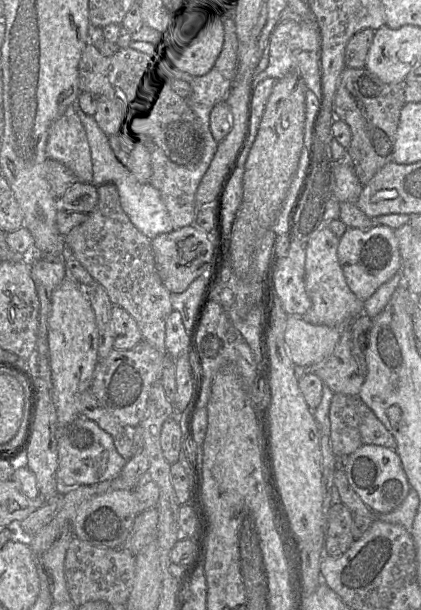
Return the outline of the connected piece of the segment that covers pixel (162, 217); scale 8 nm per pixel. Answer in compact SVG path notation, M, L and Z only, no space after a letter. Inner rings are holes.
M77 101L72 105L85 127L89 142L93 166L92 183L97 187L105 183L114 184L118 190L123 211L131 223L149 240L154 239L160 234L174 231L159 191L150 183L139 182L137 180L137 173L134 172L127 161L117 152L112 145L111 137L101 130L94 116L83 112Z

